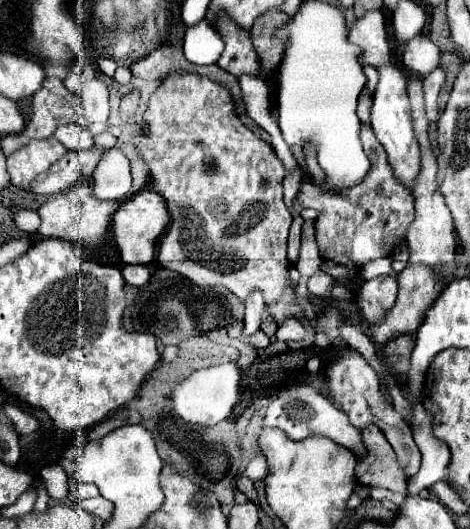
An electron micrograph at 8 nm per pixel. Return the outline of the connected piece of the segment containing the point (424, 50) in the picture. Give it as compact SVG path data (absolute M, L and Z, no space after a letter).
M418 35L416 39L406 43L402 63L408 73L424 77L440 63L440 49L428 35Z

